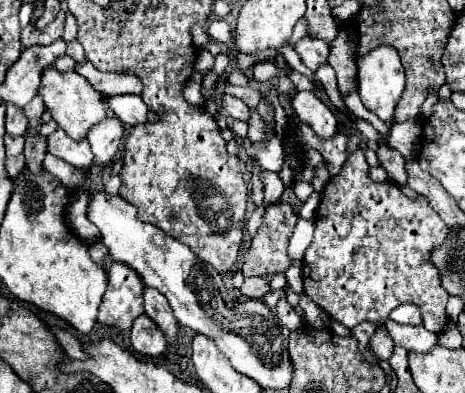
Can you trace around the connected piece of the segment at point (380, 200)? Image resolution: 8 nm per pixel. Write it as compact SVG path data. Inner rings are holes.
M357 149L355 153L351 153L341 173L329 179L321 195L321 205L315 213L315 237L303 257L305 295L311 301L315 301L321 309L325 309L335 321L343 323L349 329L353 329L363 321L383 325L383 321L397 305L411 301L421 311L423 327L427 331L441 333L447 325L445 305L449 295L441 287L439 273L431 263L429 253L433 247L443 243L443 239L449 233L449 227L433 211L433 207L429 207L425 197L409 199L401 193L397 185L389 181L373 183L367 177L367 171L369 165L365 161L365 155L361 149Z

